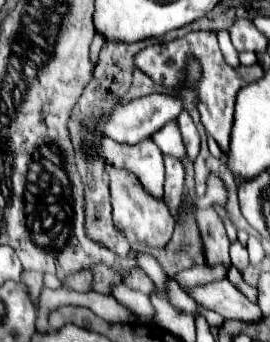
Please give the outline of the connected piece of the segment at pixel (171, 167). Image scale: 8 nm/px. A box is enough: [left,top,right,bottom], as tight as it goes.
[164,156,184,216]

